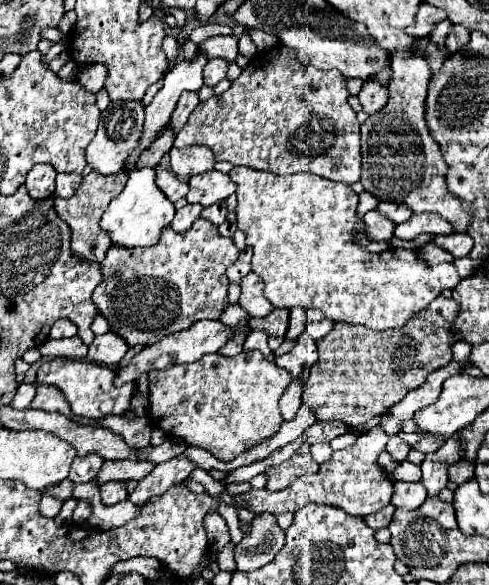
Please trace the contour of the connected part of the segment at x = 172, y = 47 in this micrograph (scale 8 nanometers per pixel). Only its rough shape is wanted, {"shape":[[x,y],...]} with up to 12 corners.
{"shape":[[165,36],[163,52],[171,60],[179,54],[179,44],[173,36]]}

